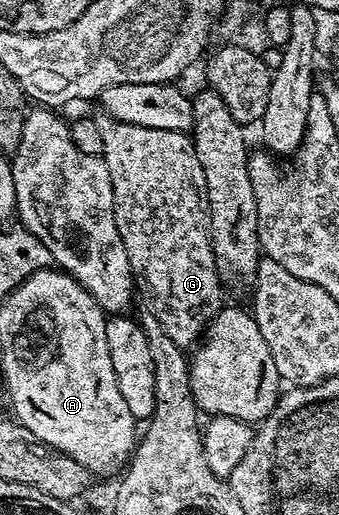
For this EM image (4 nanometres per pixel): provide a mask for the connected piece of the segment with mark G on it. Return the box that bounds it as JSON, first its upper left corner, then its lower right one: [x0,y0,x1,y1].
[93,112,223,347]

